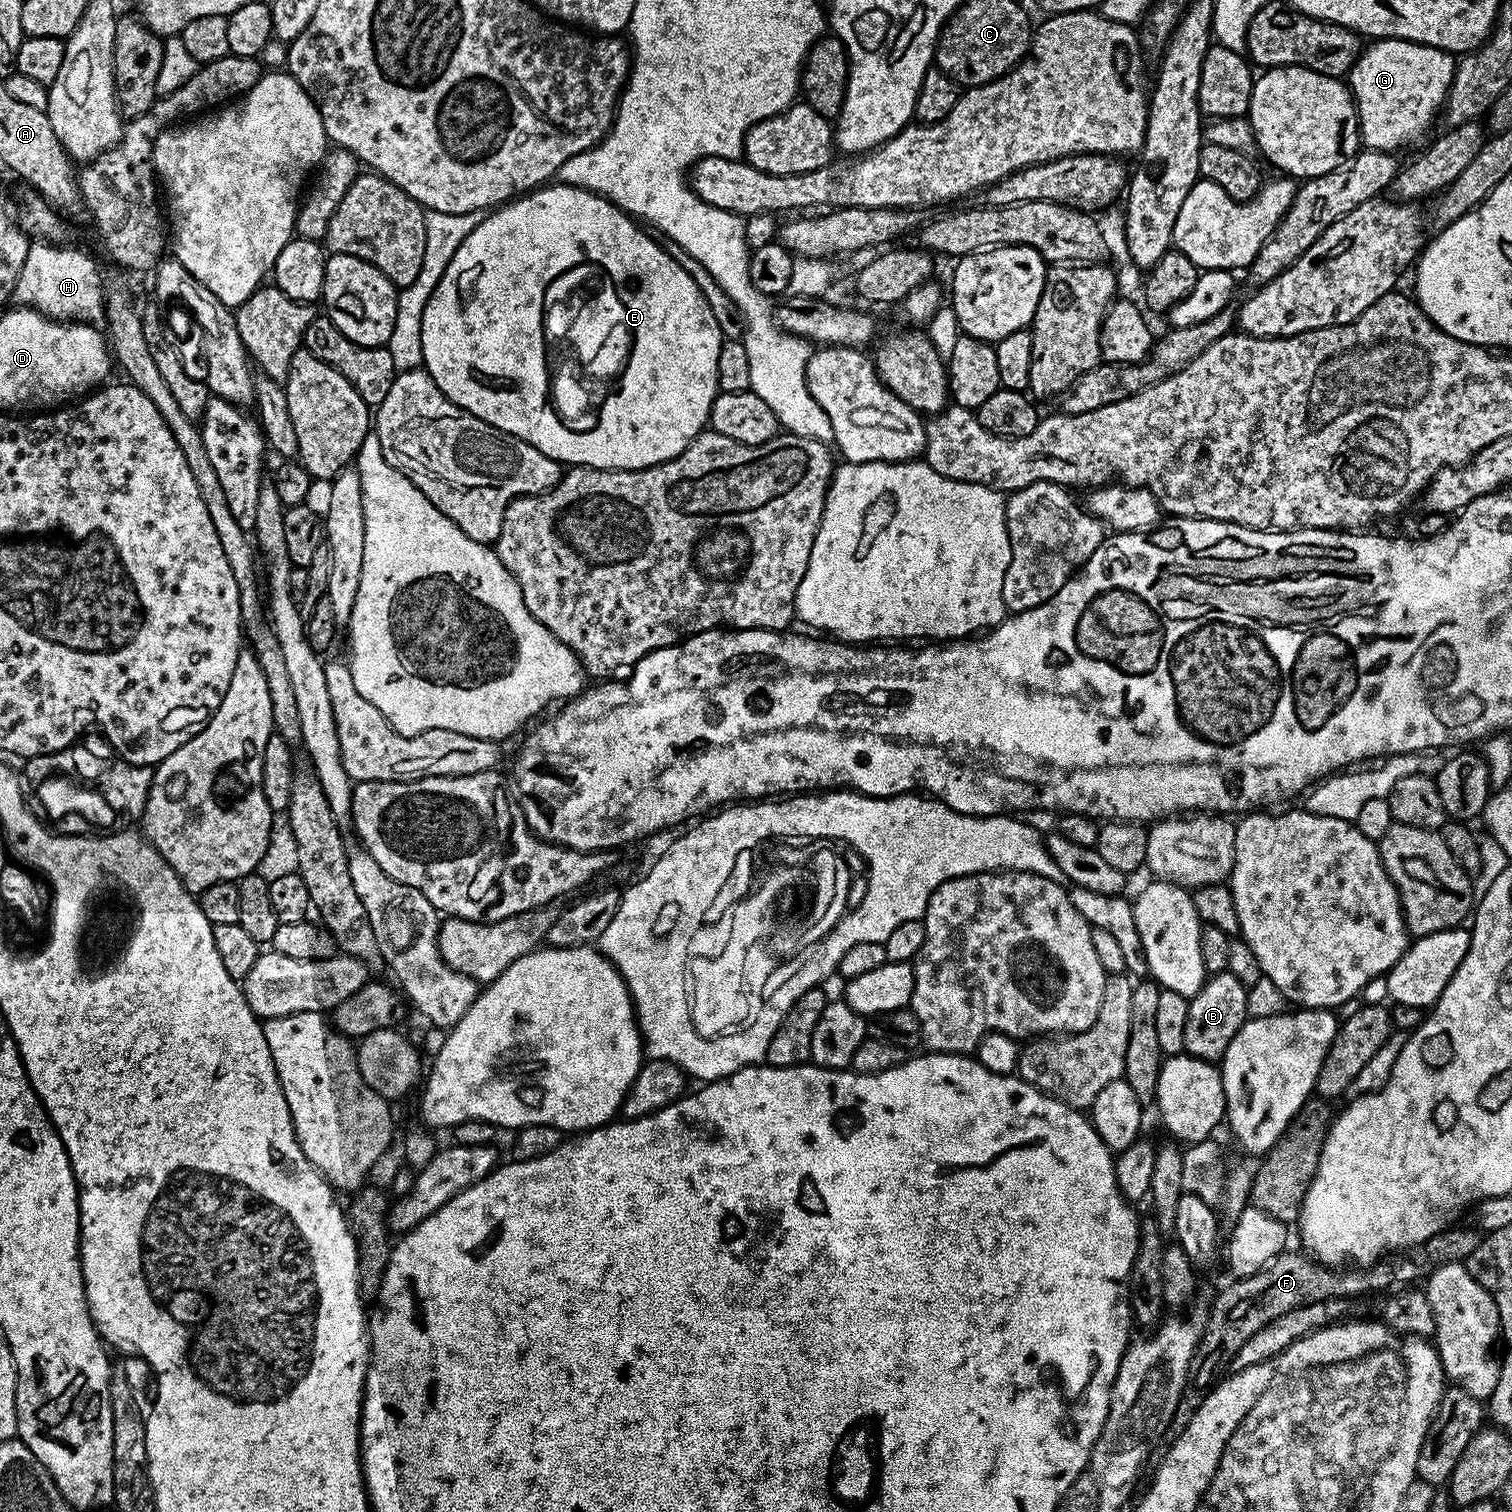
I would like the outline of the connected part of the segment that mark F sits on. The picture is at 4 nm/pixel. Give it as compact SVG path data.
M1458 1224L1439 1232L1425 1244L1409 1251L1409 1254L1393 1253L1382 1260L1365 1266L1329 1266L1319 1260L1313 1260L1303 1251L1285 1250L1272 1259L1261 1272L1253 1276L1242 1276L1233 1279L1229 1288L1224 1288L1216 1296L1212 1309L1207 1309L1204 1330L1198 1346L1192 1355L1188 1367L1188 1377L1182 1386L1182 1394L1178 1398L1178 1406L1170 1418L1164 1431L1163 1442L1155 1444L1148 1455L1146 1468L1154 1474L1162 1466L1162 1462L1170 1454L1172 1445L1190 1426L1198 1406L1206 1402L1218 1381L1231 1369L1234 1354L1244 1345L1246 1338L1258 1334L1266 1322L1286 1314L1303 1304L1313 1304L1319 1300L1328 1300L1332 1296L1358 1298L1368 1292L1391 1289L1393 1282L1423 1281L1443 1265L1465 1263L1470 1254L1478 1250L1483 1240L1483 1233L1475 1227Z

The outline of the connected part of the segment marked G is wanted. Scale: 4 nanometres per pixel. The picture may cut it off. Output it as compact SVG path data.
M1380 38L1361 51L1355 66L1346 77L1346 83L1356 101L1356 116L1360 119L1360 138L1365 149L1399 153L1399 148L1416 144L1428 132L1435 116L1441 115L1448 99L1448 91L1456 73L1457 57L1441 48L1415 44L1412 40Z

